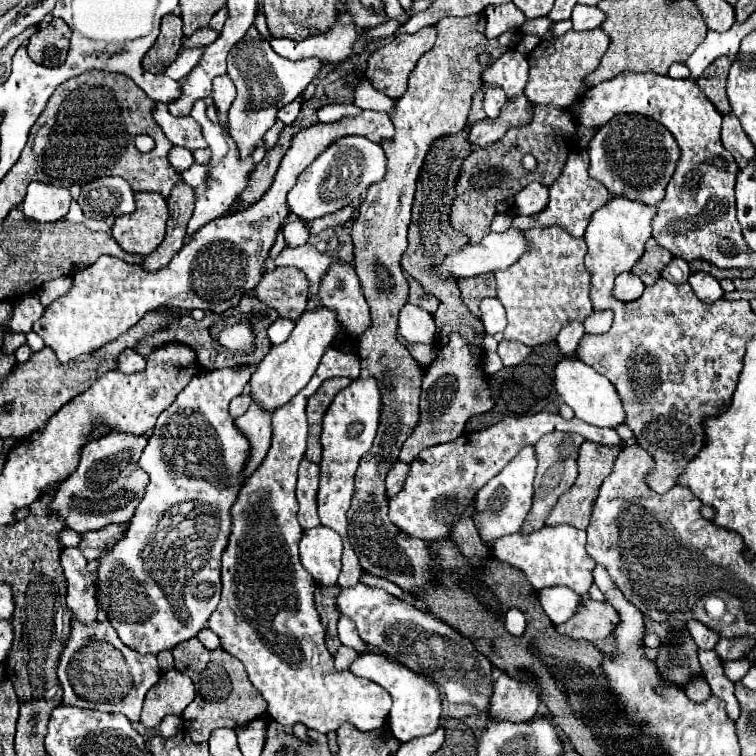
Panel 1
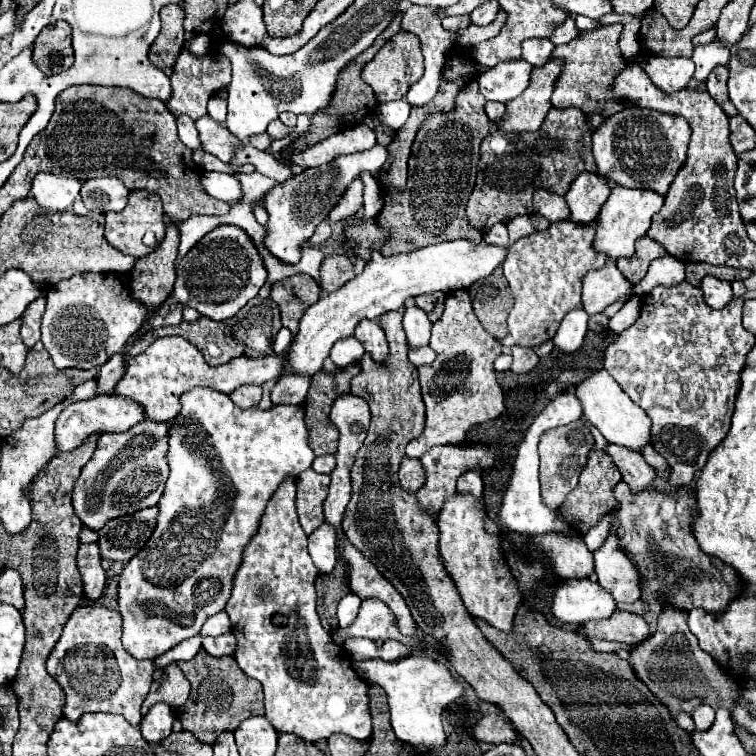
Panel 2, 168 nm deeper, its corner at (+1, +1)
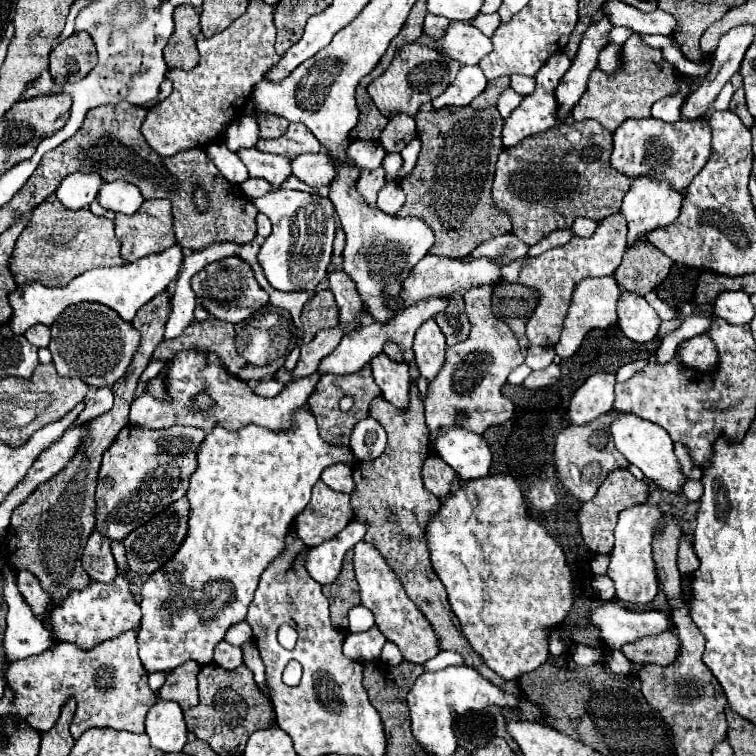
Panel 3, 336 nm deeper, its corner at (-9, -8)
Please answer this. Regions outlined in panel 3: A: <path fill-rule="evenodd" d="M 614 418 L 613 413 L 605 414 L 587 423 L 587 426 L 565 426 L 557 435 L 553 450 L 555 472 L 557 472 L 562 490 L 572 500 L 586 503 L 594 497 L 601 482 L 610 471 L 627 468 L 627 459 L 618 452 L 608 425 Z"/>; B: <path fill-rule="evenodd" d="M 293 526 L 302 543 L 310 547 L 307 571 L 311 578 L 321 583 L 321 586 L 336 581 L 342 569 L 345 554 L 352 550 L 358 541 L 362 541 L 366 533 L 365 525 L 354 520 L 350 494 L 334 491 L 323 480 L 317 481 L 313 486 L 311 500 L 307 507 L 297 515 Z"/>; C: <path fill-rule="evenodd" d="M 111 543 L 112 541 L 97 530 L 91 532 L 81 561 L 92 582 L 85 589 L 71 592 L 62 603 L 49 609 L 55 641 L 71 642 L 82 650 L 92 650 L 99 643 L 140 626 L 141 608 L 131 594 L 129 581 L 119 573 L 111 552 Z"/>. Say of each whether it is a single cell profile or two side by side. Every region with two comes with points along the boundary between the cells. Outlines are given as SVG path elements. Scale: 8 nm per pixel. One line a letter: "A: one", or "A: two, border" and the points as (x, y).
A: one
B: two, border (353, 520), (348, 522), (333, 537), (310, 548)
C: two, border (119, 573), (108, 582), (92, 581)

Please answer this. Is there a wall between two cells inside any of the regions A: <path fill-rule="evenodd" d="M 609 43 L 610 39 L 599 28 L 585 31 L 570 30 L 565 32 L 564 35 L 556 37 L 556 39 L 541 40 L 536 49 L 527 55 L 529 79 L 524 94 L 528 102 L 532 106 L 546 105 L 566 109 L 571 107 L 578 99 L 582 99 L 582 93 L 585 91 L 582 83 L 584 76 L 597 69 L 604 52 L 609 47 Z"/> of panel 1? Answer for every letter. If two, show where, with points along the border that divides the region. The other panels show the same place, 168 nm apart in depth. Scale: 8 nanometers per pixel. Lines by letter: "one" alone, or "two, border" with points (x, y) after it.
A: one

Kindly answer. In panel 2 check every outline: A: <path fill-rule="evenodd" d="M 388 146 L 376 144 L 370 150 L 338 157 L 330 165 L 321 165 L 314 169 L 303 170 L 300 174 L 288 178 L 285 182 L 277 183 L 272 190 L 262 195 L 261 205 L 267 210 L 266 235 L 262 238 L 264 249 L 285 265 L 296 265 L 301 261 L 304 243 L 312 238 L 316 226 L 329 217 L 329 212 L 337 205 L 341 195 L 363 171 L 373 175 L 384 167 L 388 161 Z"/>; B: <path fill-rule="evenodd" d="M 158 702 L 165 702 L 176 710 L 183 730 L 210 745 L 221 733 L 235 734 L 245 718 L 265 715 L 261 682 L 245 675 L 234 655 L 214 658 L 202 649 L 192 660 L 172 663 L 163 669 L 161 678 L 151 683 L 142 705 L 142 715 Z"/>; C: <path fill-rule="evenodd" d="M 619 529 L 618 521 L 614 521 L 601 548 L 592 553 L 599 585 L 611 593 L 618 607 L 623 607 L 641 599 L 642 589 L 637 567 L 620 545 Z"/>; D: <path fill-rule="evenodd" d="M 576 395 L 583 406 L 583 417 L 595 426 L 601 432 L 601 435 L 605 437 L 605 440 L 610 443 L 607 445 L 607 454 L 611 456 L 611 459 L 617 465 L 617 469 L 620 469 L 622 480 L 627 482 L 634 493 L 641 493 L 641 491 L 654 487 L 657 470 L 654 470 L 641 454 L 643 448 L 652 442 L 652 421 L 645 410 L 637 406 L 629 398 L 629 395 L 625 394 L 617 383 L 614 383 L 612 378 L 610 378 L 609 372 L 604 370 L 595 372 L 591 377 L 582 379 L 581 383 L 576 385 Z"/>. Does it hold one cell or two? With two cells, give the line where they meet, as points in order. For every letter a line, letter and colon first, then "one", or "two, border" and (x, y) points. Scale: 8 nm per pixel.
A: one
B: two, border (176, 663), (189, 682), (188, 696), (178, 711)
C: one
D: two, border (610, 444), (621, 445), (633, 452), (640, 453)

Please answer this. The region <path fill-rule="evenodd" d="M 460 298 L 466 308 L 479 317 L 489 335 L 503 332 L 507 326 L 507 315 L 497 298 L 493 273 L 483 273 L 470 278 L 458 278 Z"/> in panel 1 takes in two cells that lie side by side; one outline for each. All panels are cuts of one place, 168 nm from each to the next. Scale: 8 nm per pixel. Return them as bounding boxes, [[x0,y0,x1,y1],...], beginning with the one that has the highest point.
[[457,273,497,317],[479,297,507,335]]

